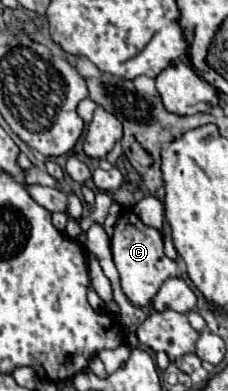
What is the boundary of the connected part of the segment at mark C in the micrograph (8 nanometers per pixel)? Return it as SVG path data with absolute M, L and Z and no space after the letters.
M131 223L117 225L113 241L111 241L111 253L115 259L117 271L121 275L121 287L125 291L127 299L137 307L147 307L153 301L153 297L157 295L163 281L179 275L177 263L173 259L169 259L163 251L161 233L151 227L145 227L141 231L137 225L131 225Z

